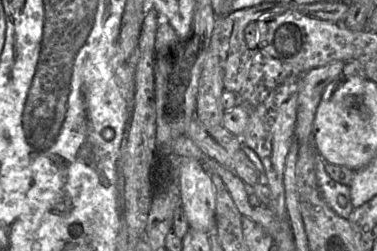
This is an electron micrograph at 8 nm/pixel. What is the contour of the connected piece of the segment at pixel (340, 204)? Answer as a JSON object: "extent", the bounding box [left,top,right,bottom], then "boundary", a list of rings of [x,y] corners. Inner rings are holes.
{"extent":[316,156,354,219],"boundary":[[[318,156],[316,176],[323,198],[340,217],[348,219],[354,207],[348,186],[333,180],[326,171],[326,161]]]}

